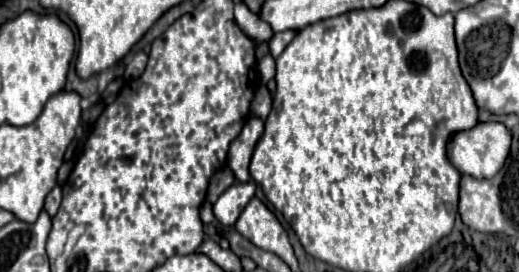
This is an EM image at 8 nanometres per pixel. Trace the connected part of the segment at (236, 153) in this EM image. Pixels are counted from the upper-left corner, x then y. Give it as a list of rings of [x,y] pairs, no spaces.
[[[250,118],[240,136],[232,142],[230,146],[230,152],[228,152],[228,168],[234,172],[236,180],[238,182],[250,182],[250,172],[248,172],[248,164],[250,164],[250,158],[252,158],[252,152],[254,152],[254,146],[258,142],[258,138],[262,136],[262,130],[264,130],[264,122],[260,118]]]

